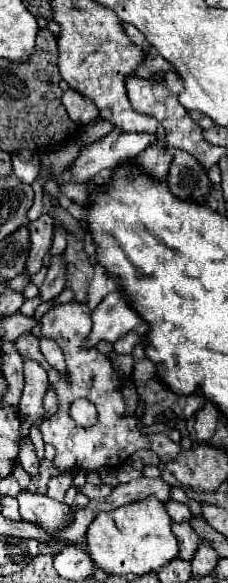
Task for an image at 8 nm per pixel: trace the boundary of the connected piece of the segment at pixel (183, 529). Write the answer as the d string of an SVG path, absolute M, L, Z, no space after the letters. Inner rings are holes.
M172 522L172 532L180 544L180 558L190 560L190 556L196 552L196 546L200 544L198 534L188 522Z

